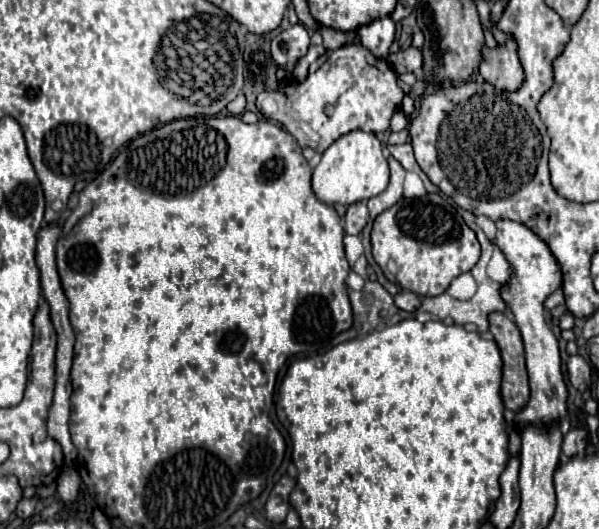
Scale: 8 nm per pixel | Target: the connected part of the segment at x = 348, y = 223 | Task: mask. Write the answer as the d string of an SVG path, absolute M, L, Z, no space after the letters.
M362 202L350 204L348 210L346 210L346 216L344 216L344 230L346 230L346 234L360 234L362 228L366 226L366 222L368 222L368 208L366 208L366 204L362 204Z

